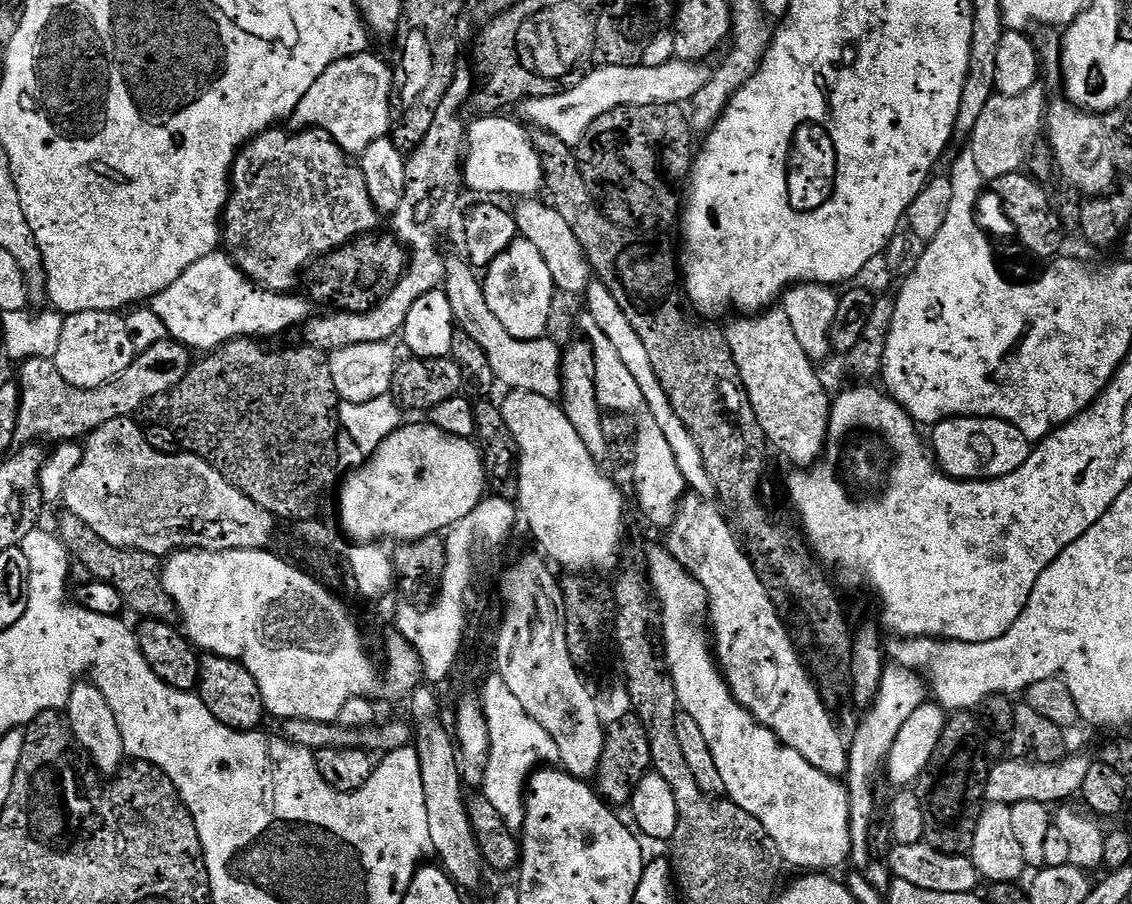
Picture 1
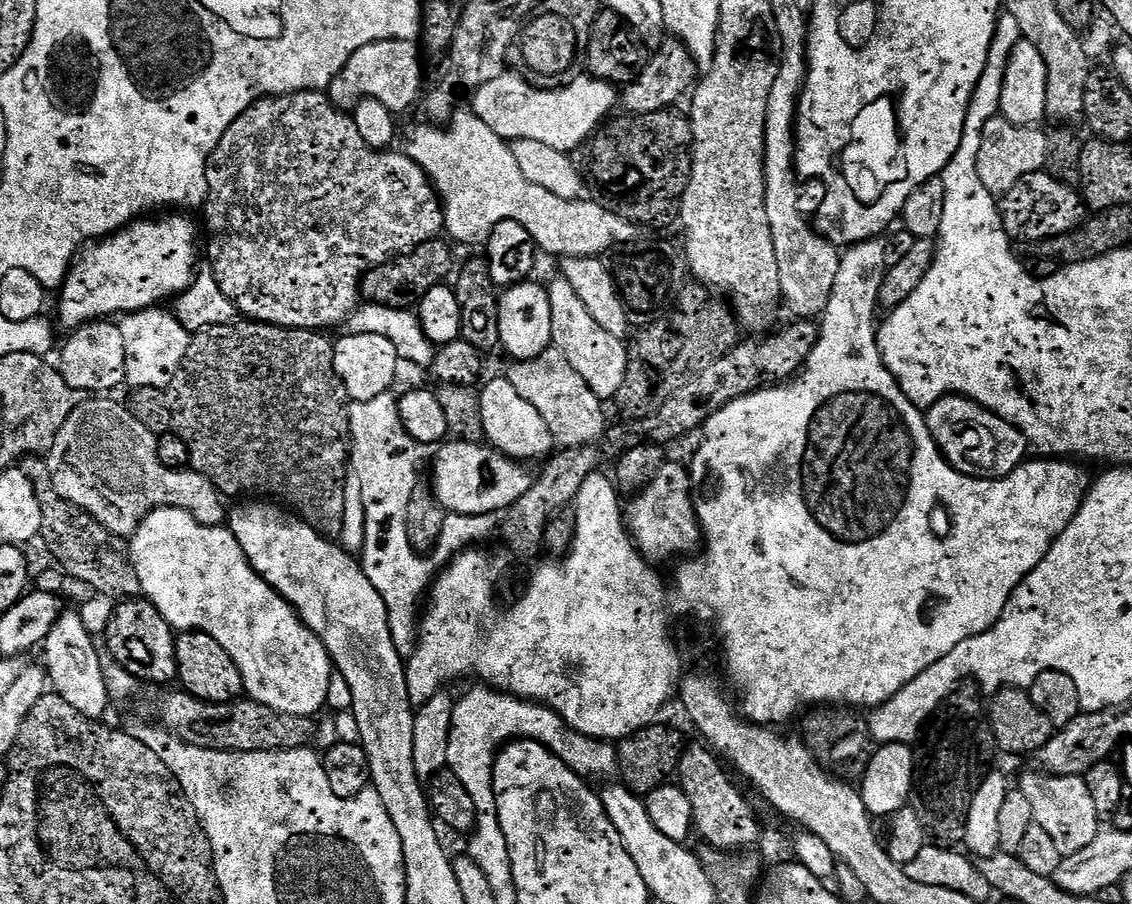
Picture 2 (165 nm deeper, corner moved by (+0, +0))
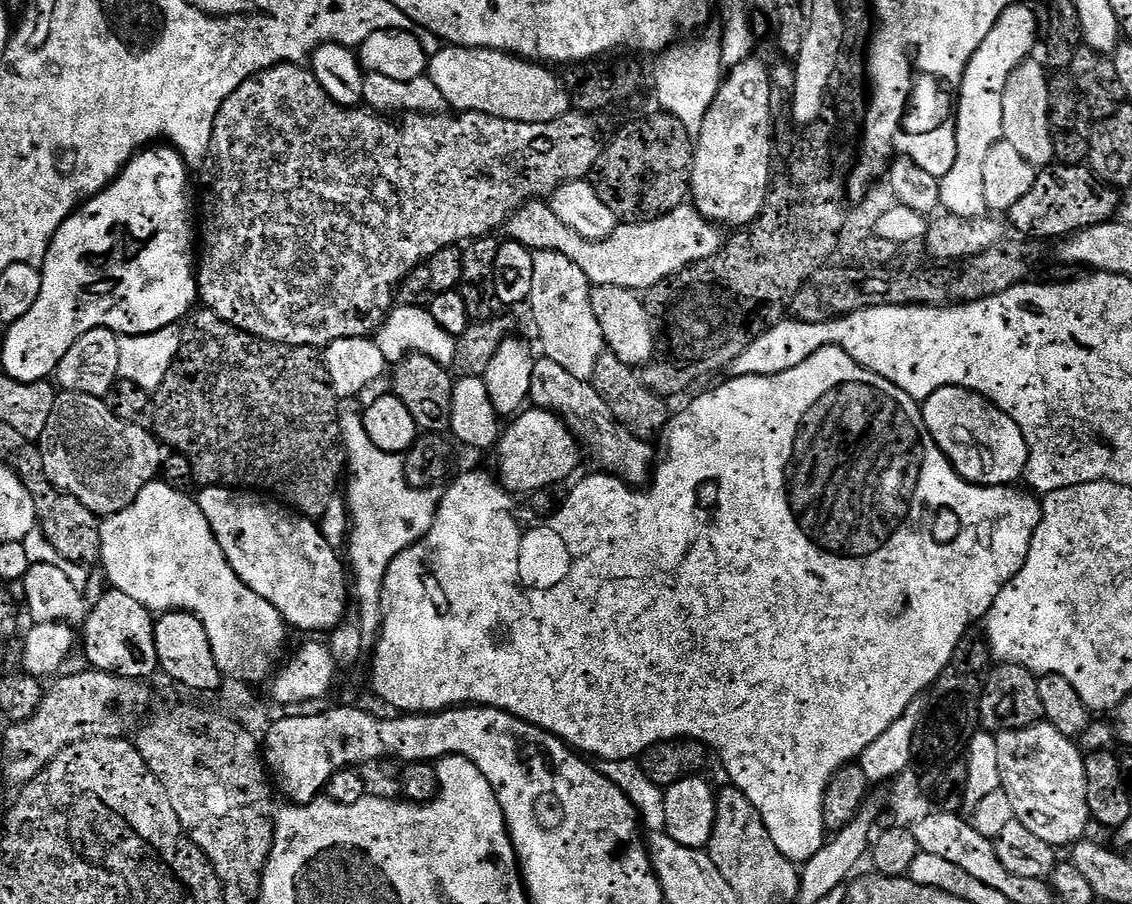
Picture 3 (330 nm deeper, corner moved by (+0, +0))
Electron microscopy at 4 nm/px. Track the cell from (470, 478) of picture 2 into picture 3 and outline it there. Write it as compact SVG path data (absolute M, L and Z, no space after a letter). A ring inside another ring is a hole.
M532 406L521 411L509 424L512 425L505 432L503 429L494 448L500 459L498 479L509 492L531 494L552 490L575 474L582 457L582 445L556 413Z

